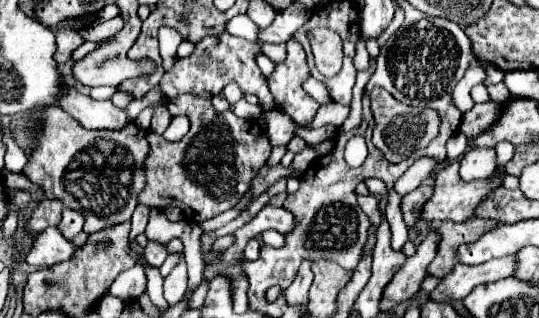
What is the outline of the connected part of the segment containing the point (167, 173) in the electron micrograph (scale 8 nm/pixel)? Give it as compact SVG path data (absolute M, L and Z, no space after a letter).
M179 95L171 99L167 107L171 115L185 115L191 121L191 129L177 143L169 143L151 131L147 133L151 153L145 161L147 187L139 203L151 209L163 209L167 205L165 201L175 201L187 215L187 221L193 223L201 223L235 207L251 187L257 169L261 169L271 155L265 129L257 121L237 117L233 111L215 113L211 99L195 95Z

